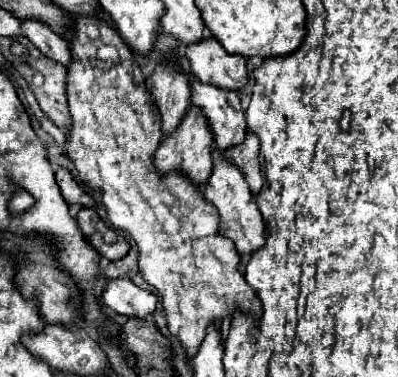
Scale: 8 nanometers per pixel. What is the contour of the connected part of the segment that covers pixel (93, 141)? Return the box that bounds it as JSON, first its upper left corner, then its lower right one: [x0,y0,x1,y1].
[66,16,262,360]

